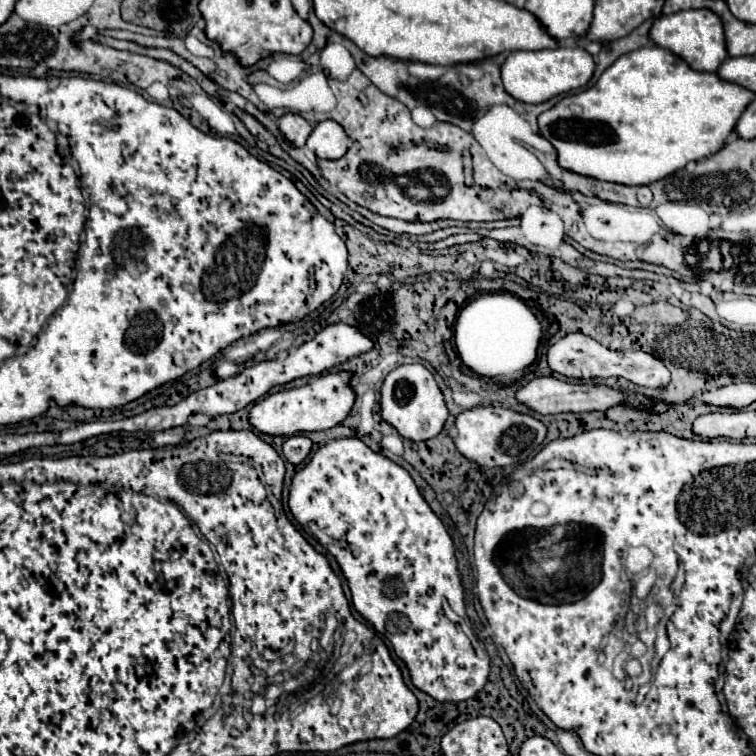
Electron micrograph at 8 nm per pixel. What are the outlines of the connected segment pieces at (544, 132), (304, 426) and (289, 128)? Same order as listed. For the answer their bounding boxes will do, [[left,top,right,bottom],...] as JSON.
[[537,46,755,186],[247,372,355,436],[279,112,313,148]]

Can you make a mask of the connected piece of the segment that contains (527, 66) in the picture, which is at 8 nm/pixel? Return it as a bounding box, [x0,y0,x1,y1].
[501,46,595,104]

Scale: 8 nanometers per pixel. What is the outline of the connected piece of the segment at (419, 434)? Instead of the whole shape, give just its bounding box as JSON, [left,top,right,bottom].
[379,364,449,442]

